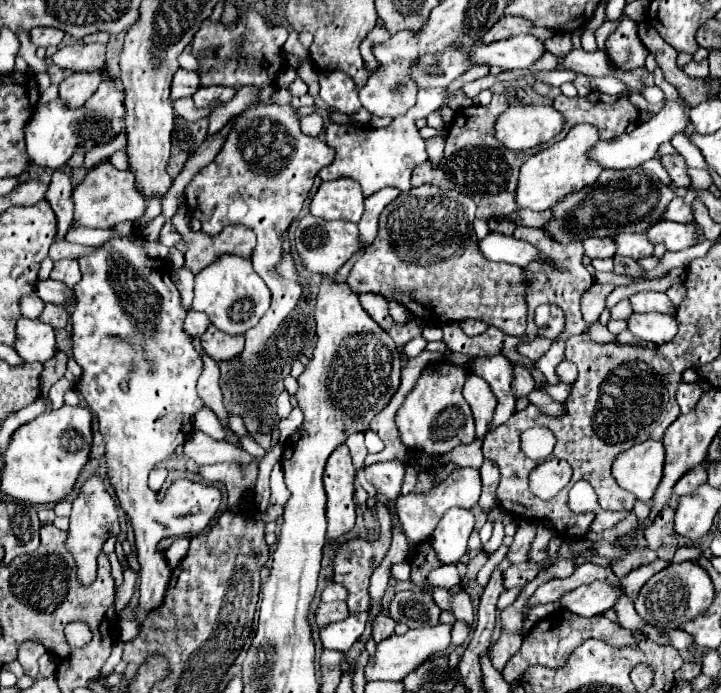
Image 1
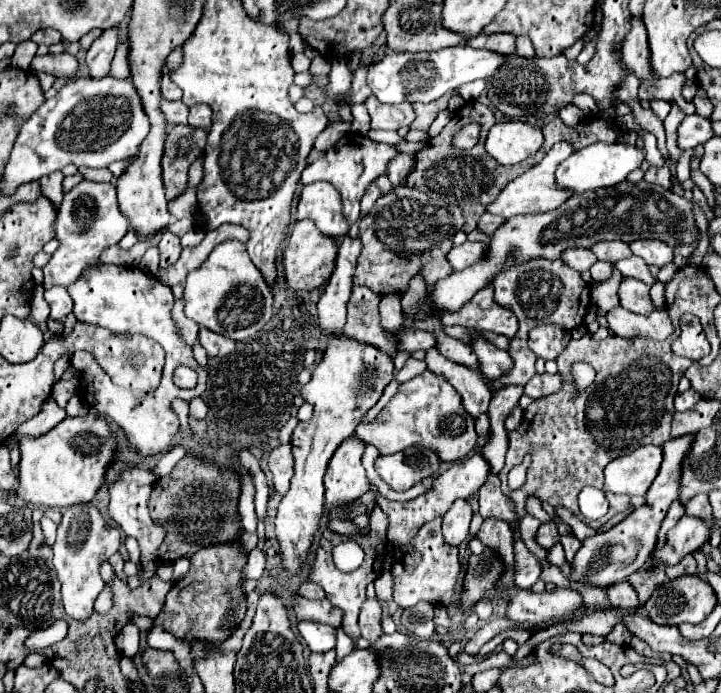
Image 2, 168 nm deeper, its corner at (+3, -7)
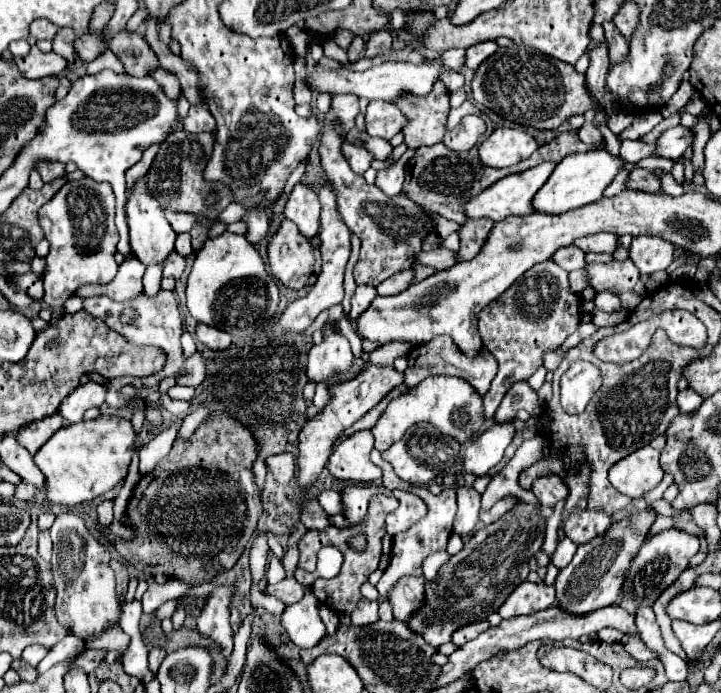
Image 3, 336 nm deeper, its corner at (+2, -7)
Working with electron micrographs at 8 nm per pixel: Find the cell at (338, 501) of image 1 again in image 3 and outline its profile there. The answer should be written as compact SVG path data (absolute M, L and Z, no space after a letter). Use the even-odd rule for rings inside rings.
M358 431L346 439L342 439L328 461L328 471L338 479L350 481L376 481L382 477L382 469L378 469L370 461L370 451L374 449L372 431Z

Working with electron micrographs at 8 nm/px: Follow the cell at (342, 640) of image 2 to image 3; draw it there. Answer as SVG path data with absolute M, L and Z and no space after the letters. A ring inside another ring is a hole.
M319 604L318 609L320 618L327 627L328 634L329 632L335 632L340 624L337 613L324 604Z

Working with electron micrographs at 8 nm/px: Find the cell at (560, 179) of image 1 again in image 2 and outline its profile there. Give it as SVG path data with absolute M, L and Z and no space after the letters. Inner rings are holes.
M555 143L551 147L551 151L535 165L531 167L529 171L525 171L523 175L519 175L517 179L513 179L501 193L499 197L487 207L489 213L493 215L499 215L503 219L511 219L511 217L517 217L517 215L533 215L533 213L545 213L545 211L551 211L551 209L557 209L559 205L563 205L571 195L573 191L565 191L563 187L557 187L555 183L555 169L561 161L565 161L571 153L573 153L573 145L571 143Z

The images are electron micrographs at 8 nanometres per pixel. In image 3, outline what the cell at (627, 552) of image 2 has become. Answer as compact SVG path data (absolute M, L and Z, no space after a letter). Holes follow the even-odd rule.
M646 509L644 513L638 513L626 521L614 523L604 537L596 537L594 541L580 545L570 565L564 567L556 577L556 583L554 583L558 591L556 605L570 615L586 615L590 611L614 605L614 601L622 591L624 575L630 567L630 561L640 551L654 519L656 519L654 511Z

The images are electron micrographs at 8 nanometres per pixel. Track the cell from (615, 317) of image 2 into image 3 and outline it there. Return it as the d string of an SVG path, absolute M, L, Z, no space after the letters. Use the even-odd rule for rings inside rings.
M600 291L600 293L596 293L594 305L600 311L612 313L612 311L618 311L620 309L620 299L618 299L618 295L610 295L610 291Z

